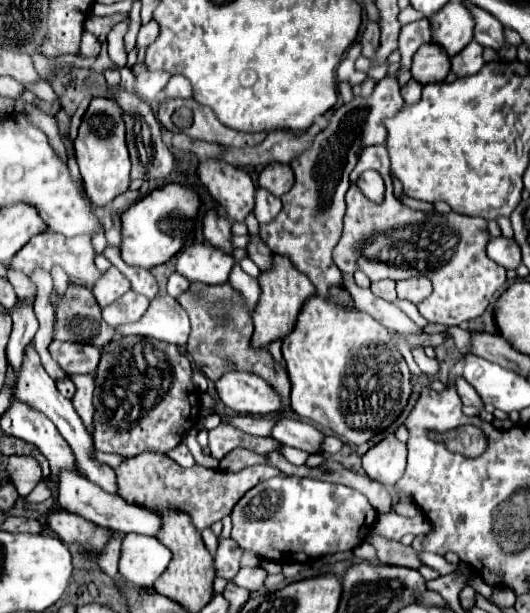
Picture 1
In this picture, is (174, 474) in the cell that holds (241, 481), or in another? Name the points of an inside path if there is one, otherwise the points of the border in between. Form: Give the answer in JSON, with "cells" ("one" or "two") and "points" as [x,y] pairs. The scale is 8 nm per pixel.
{"cells":"one","points":[[207,484]]}

